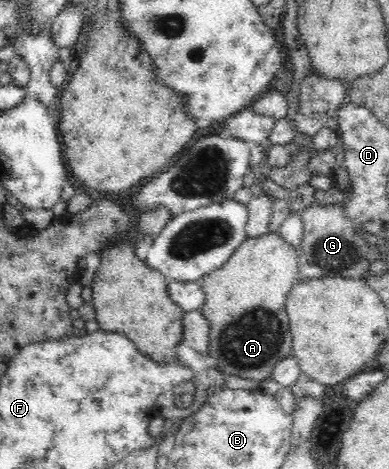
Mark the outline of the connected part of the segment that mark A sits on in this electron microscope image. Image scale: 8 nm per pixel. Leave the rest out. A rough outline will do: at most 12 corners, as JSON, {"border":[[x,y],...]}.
{"border":[[279,232],[248,238],[199,283],[208,354],[261,382],[291,354],[301,279]]}

